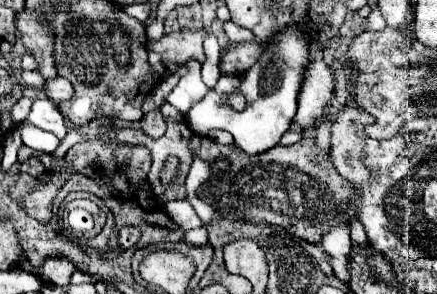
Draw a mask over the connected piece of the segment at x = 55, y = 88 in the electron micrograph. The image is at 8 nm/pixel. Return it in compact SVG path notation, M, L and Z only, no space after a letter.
M55 76L55 78L51 78L51 80L45 80L43 92L45 92L47 98L57 100L57 102L63 102L63 100L69 100L69 98L71 98L73 86L71 86L65 78Z

